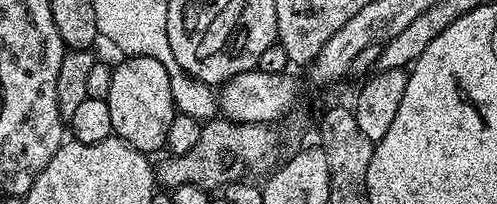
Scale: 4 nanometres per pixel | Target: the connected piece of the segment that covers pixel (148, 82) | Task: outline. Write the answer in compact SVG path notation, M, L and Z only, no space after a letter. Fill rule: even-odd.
M128 56L123 59L124 63L113 69L110 80L110 92L107 99L110 104L110 124L113 135L121 138L126 144L130 144L135 150L140 150L146 155L155 155L155 150L165 149L164 141L166 132L170 132L170 120L176 115L176 105L170 92L170 76L166 76L166 68L158 64L150 56Z

